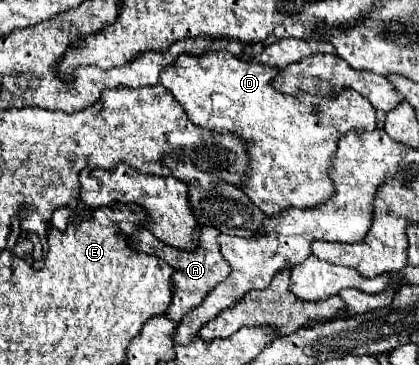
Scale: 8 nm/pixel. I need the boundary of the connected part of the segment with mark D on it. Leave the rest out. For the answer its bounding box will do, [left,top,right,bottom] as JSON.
[159,51,375,215]

